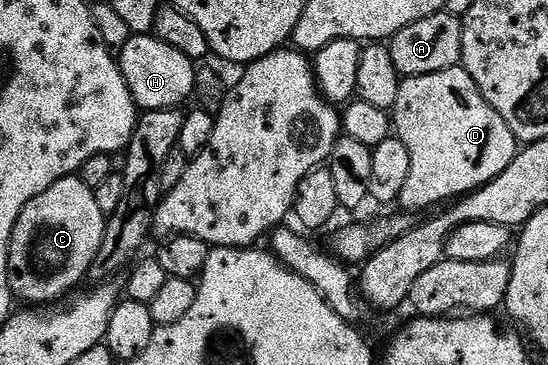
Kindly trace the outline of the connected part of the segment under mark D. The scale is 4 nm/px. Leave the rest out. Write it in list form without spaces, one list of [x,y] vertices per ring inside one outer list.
[[[461,65],[441,73],[404,78],[393,112],[393,131],[409,149],[409,177],[398,202],[407,213],[420,213],[426,207],[476,191],[496,179],[517,154],[517,140],[509,125],[485,101],[481,89]]]

